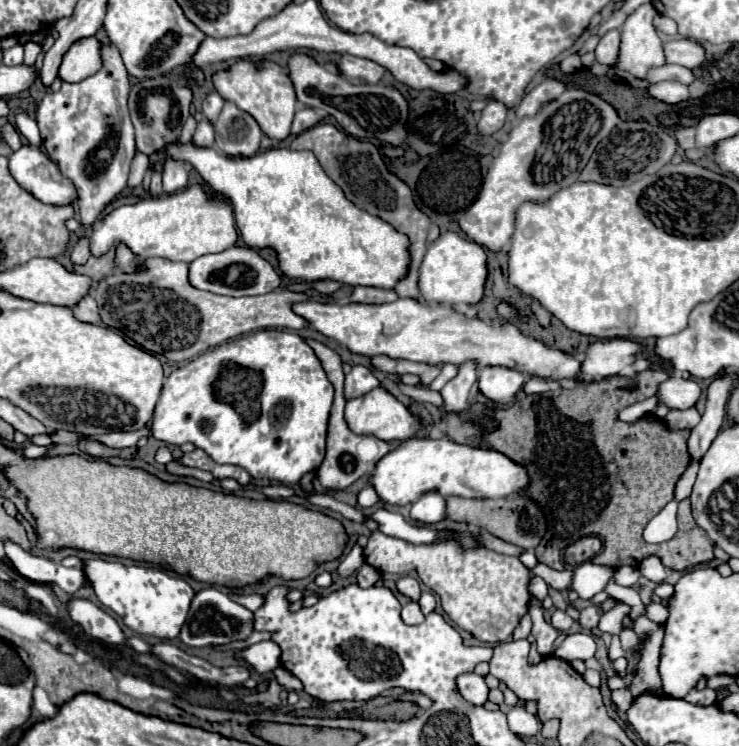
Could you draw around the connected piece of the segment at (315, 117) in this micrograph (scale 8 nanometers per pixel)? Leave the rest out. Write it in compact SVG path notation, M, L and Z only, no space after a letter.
M299 108L299 110L295 112L295 118L293 118L291 134L297 136L297 134L301 134L303 130L315 126L319 120L321 120L321 116L319 116L315 110L311 110L311 108Z

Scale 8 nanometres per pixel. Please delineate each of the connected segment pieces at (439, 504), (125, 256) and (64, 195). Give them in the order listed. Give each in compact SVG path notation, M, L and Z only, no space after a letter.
M425 494L411 506L411 518L421 524L437 524L445 518L445 498L441 494Z
M123 244L117 246L115 260L117 260L117 268L123 270L123 272L133 272L137 268L137 264L135 264L137 262L137 256L127 246L123 246Z
M23 144L7 160L11 176L37 200L53 206L65 206L77 198L73 184L61 176L57 164L49 160L43 150Z

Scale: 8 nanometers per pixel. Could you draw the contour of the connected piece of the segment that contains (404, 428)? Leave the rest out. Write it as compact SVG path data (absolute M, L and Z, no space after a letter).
M375 388L359 398L351 398L345 404L345 420L351 432L355 434L369 434L385 442L395 442L395 440L407 440L411 438L419 428L421 420L411 414L411 410L401 404L395 396L385 392L383 388Z

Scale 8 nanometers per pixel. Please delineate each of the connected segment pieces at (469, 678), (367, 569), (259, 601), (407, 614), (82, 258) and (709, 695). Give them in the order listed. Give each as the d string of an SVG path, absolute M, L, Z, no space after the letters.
M461 674L461 676L457 678L457 688L459 688L461 696L463 696L469 704L483 706L483 704L487 702L489 688L487 688L483 676L477 676L477 674Z
M363 564L361 566L361 572L357 572L357 584L361 588L369 588L369 586L375 586L379 580L379 572L375 568L371 568L369 564Z
M253 594L253 596L231 596L233 600L237 600L239 604L243 604L245 608L249 608L249 610L257 610L259 606L263 606L263 602L265 602L265 598L263 596L259 596L259 594Z
M411 600L409 604L405 604L405 606L403 606L401 616L403 616L403 622L405 622L405 624L421 624L421 622L425 620L425 616L423 616L423 612L421 612L419 604L417 604L417 602L413 602L413 600Z
M81 238L79 244L73 248L71 252L71 262L73 264L85 264L89 260L89 244L87 244L87 238Z
M691 688L689 690L689 694L685 696L685 700L687 702L691 702L691 704L699 704L699 706L709 706L709 704L713 704L715 702L715 690L711 690L711 688L703 688L703 690L697 690L697 688Z

